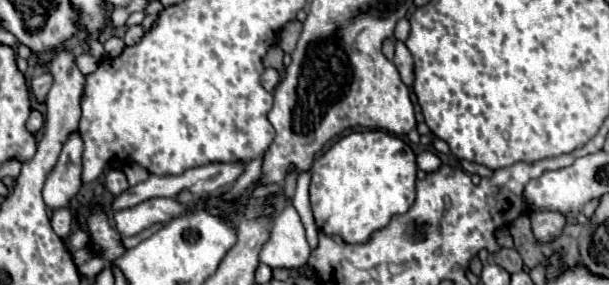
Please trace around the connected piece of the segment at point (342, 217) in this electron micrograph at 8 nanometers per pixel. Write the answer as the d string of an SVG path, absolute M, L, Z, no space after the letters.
M363 131L339 139L311 167L309 197L317 229L329 237L339 237L345 243L367 243L375 231L389 225L393 215L403 215L409 211L415 201L415 173L415 153L401 137L389 135L385 131Z

